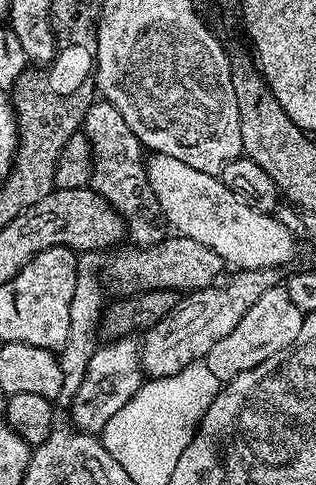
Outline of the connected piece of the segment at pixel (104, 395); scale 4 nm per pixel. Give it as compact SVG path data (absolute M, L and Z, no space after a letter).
M117 338L105 343L98 347L91 358L83 386L79 386L72 404L67 408L73 427L82 432L104 433L107 422L111 422L111 417L119 414L123 406L127 406L127 402L141 389L143 383L138 341L133 338Z

